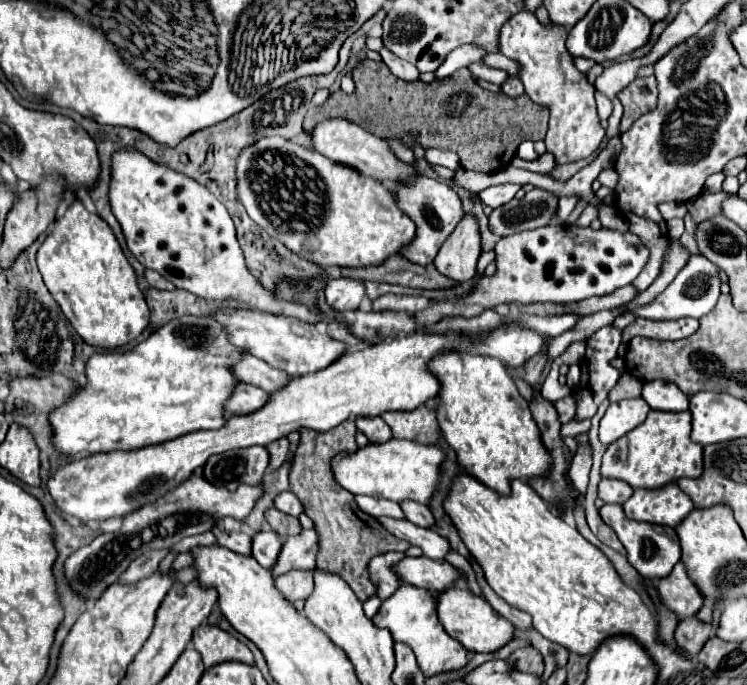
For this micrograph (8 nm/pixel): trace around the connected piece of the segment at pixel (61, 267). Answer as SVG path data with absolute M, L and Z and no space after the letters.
M74 200L62 218L56 220L54 232L44 240L44 244L38 250L38 268L44 278L44 284L52 298L58 302L64 316L70 320L78 336L98 348L120 348L136 340L142 330L148 326L148 306L144 300L144 292L138 286L138 278L126 256L122 254L122 248L112 234L110 226L96 214L90 214L80 200Z

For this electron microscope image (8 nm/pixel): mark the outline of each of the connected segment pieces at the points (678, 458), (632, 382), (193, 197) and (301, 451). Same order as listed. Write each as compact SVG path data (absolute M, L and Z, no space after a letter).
M652 410L634 432L608 446L602 458L602 476L626 480L632 488L660 488L678 478L698 478L702 474L702 446L690 440L690 412Z
M624 372L618 380L618 384L612 388L610 392L610 402L616 402L616 400L622 400L622 398L638 398L642 392L642 382L636 380L634 376L630 376L628 372Z
M120 150L112 156L112 184L110 184L110 206L116 220L122 226L126 244L132 256L150 270L160 272L166 280L170 280L176 288L184 288L204 300L238 300L248 304L250 308L276 314L276 316L290 316L298 318L308 324L322 324L328 322L324 312L314 312L308 306L292 300L278 298L272 290L264 288L246 268L242 248L236 240L236 230L232 224L230 214L226 208L216 200L216 196L196 180L170 170L168 166L154 164L146 160L140 152L134 150Z
M346 420L346 424L340 424L338 428L332 428L330 432L300 432L300 446L296 450L296 456L292 460L292 468L290 468L290 490L302 500L306 514L314 520L314 528L320 536L320 552L316 558L316 568L328 574L336 574L340 576L358 596L360 602L366 602L370 596L376 594L376 586L370 580L368 574L368 562L384 552L406 552L410 548L410 544L406 544L406 540L400 540L396 536L392 536L374 516L362 512L354 500L354 494L346 492L336 480L334 480L334 472L332 472L332 458L336 454L352 454L358 450L356 446L356 428L354 428L354 420Z

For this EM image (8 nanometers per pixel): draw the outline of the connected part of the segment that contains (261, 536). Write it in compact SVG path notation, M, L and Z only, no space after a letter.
M262 530L252 540L252 556L258 560L260 566L268 570L276 564L280 550L282 550L282 540L272 530Z

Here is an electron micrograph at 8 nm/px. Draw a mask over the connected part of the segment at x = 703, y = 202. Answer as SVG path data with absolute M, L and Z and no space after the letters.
M723 191L716 192L716 194L702 192L694 200L690 200L686 206L688 206L688 212L692 214L692 218L700 224L700 222L706 222L706 220L722 214L722 204L726 198L727 193Z

